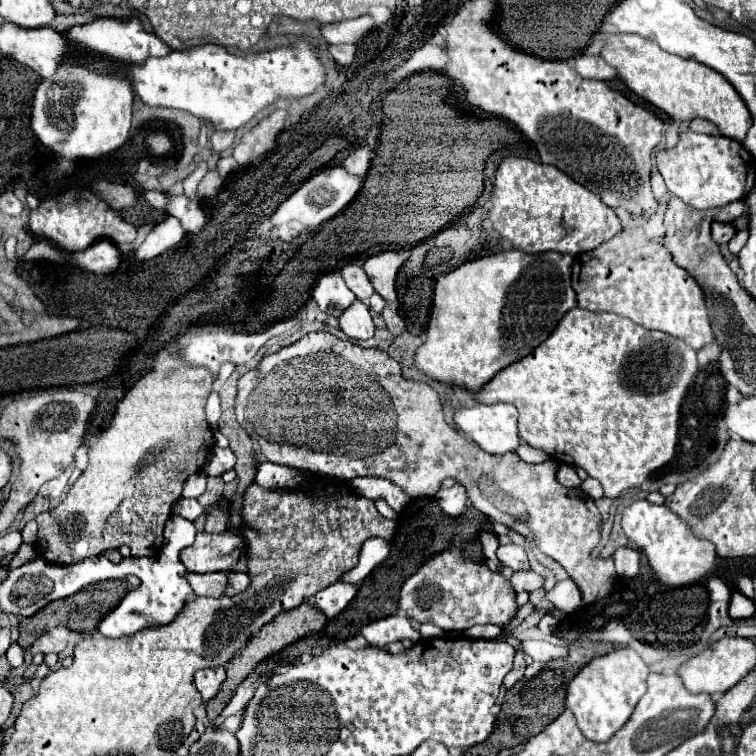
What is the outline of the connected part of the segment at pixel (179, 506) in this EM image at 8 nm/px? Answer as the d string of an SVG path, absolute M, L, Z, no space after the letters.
M181 498L181 500L177 500L177 502L175 502L175 506L173 506L173 512L193 522L193 520L197 520L197 516L201 516L203 508L201 508L201 504L199 504L197 500Z

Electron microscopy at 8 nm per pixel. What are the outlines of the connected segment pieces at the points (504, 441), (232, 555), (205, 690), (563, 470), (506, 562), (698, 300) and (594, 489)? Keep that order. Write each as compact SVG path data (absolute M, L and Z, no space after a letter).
M475 404L455 412L457 428L485 452L505 454L519 446L517 408L513 404Z
M227 530L223 534L199 532L195 542L181 550L181 562L187 572L227 572L235 568L241 546L241 538Z
M207 668L207 670L199 670L193 678L193 684L197 688L197 692L201 694L203 702L209 702L221 688L225 680L225 668Z
M561 464L561 466L559 466L557 478L559 478L559 482L561 482L565 488L579 488L579 484L581 484L579 476L575 474L575 470L573 470L571 466L567 466L567 464Z
M505 544L497 548L497 558L503 566L509 566L511 570L527 570L529 562L527 562L527 554L521 546L517 544Z
M625 220L623 230L591 252L575 256L573 288L579 308L591 312L615 312L647 330L661 330L683 340L693 350L715 342L707 316L705 294L685 268L675 264L671 252L649 240L635 220Z
M593 478L583 480L581 490L583 490L583 492L589 496L589 498L593 498L593 500L599 500L599 498L603 496L603 488L601 488L601 484L599 484L597 480L593 480Z

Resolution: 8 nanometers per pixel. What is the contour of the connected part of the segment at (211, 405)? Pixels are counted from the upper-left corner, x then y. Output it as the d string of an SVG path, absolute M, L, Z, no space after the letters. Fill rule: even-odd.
M213 392L207 400L207 422L213 430L219 428L219 418L221 418L221 408L219 408L219 394Z

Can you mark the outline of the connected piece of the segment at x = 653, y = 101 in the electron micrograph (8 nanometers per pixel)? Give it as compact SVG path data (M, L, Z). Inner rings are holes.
M599 32L597 36L603 38L605 42L599 54L609 66L617 70L619 80L633 94L637 94L651 106L659 108L661 112L665 112L667 118L671 120L665 132L669 148L679 140L681 122L691 122L695 118L703 118L703 120L717 124L723 136L729 136L737 142L745 140L747 130L751 128L751 112L747 110L741 96L735 94L735 88L719 72L713 72L705 64L683 60L675 54L669 54L661 50L655 42L645 40L637 34Z

